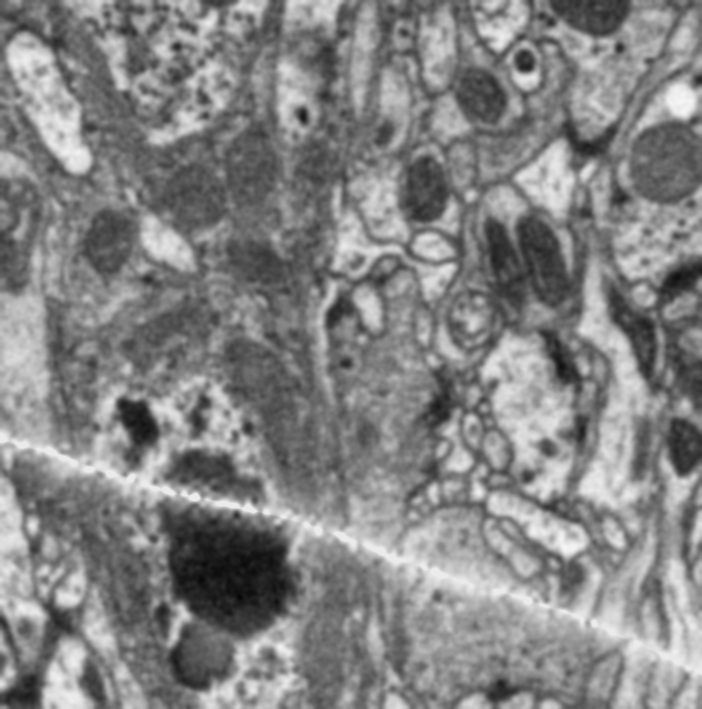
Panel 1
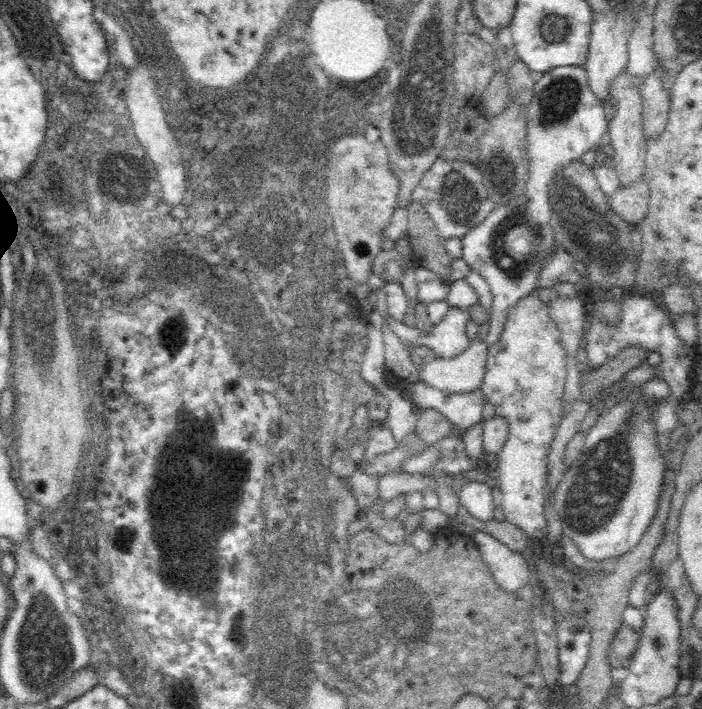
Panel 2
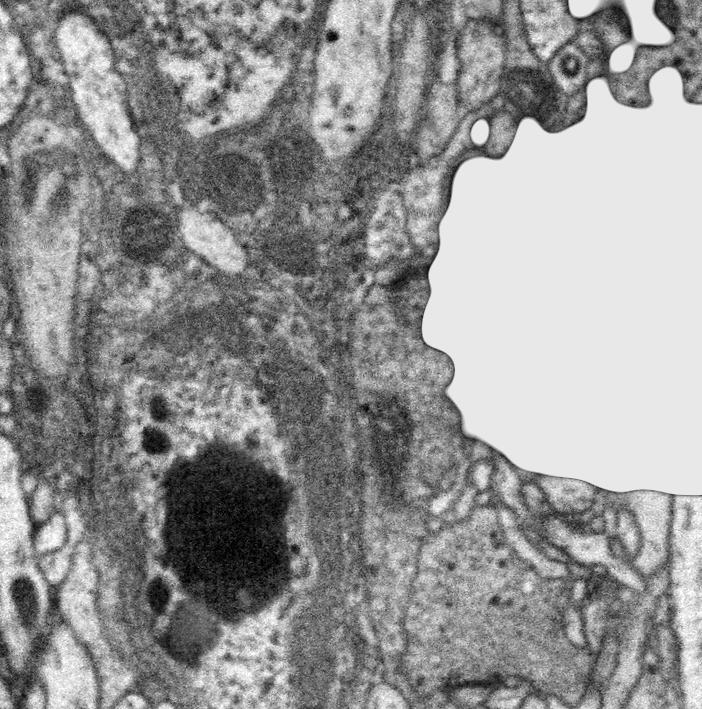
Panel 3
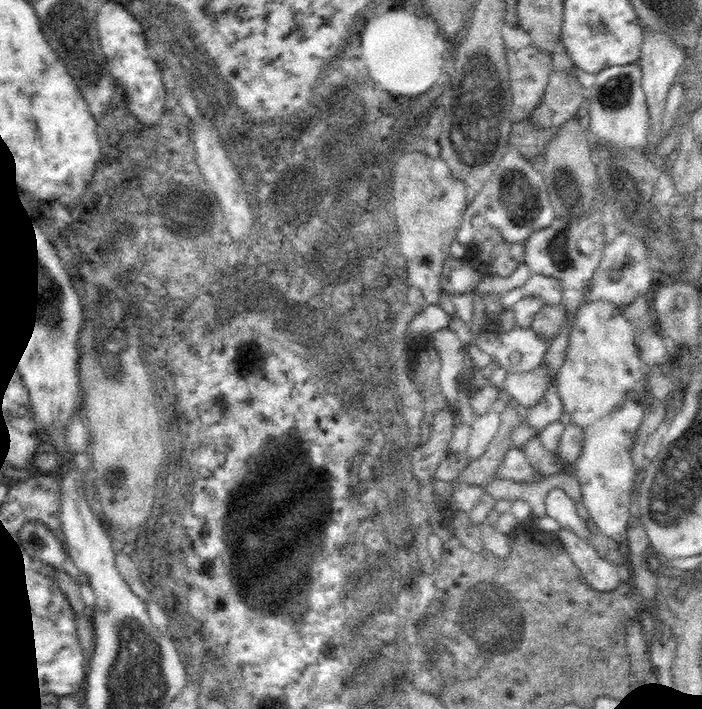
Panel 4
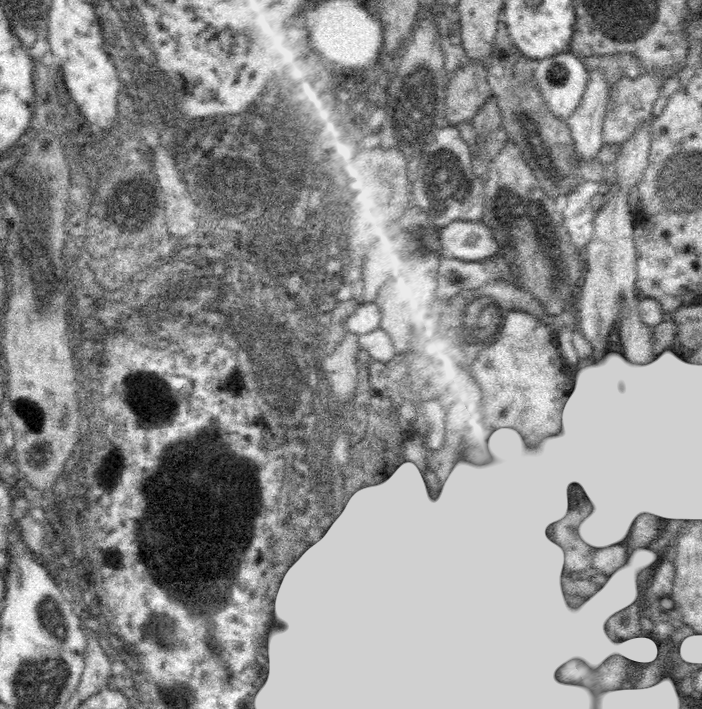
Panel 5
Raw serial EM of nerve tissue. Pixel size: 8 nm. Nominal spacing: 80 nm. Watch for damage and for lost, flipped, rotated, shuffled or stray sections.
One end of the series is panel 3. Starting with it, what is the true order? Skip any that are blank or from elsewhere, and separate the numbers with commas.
3, 1, 5, 4, 2

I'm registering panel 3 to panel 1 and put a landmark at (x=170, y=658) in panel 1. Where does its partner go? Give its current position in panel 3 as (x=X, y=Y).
(x=160, y=633)

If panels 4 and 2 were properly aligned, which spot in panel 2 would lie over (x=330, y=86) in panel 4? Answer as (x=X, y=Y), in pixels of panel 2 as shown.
(x=275, y=68)

